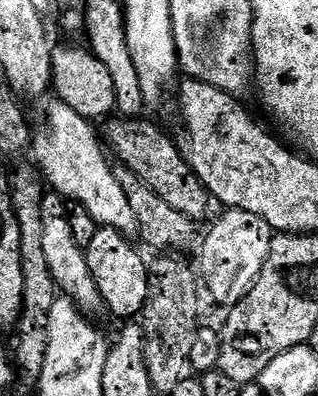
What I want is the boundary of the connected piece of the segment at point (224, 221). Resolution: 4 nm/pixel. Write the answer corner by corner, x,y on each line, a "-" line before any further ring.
226,209
215,219
214,226
207,231
206,238
202,241
200,277
205,292
206,289
210,292
210,297
216,304
233,307
245,299
268,259
271,236
270,225
264,223
260,215
252,215
252,211

